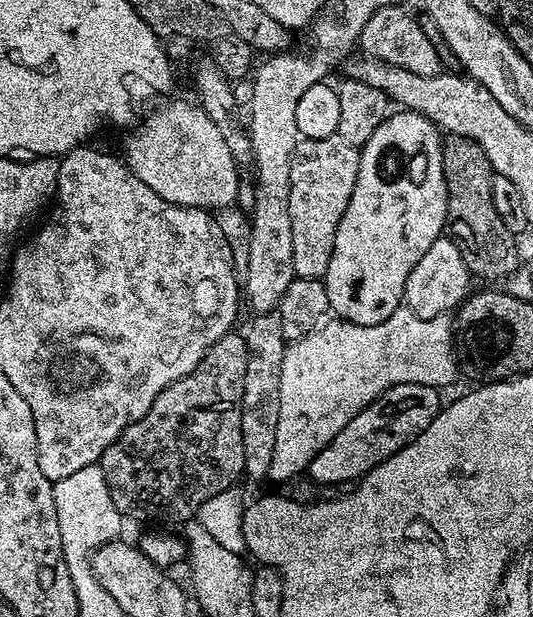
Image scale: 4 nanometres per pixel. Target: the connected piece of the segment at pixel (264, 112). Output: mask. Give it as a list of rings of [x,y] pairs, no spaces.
[[[320,17],[318,21],[314,23],[315,26],[315,42],[319,47],[316,48],[312,54],[307,54],[304,58],[286,58],[288,55],[283,52],[275,52],[270,55],[271,58],[268,62],[263,62],[257,69],[254,71],[255,79],[251,82],[251,126],[249,125],[249,137],[251,139],[251,151],[253,152],[253,156],[255,157],[255,165],[253,167],[253,173],[256,174],[255,178],[255,207],[252,210],[249,210],[249,229],[247,231],[247,265],[245,267],[245,273],[247,275],[242,275],[241,278],[241,286],[245,291],[245,302],[252,306],[252,311],[255,314],[265,314],[269,311],[272,311],[275,307],[278,307],[279,301],[281,300],[281,296],[285,292],[285,288],[289,288],[289,284],[294,280],[295,269],[293,268],[293,227],[289,224],[289,168],[291,167],[291,157],[293,156],[293,152],[295,151],[295,146],[299,141],[301,141],[301,135],[299,133],[299,129],[297,128],[297,104],[301,100],[301,96],[305,96],[305,92],[310,88],[313,84],[317,84],[318,82],[324,81],[328,76],[327,73],[330,72],[331,68],[335,64],[335,53],[338,50],[343,50],[347,45],[354,43],[357,38],[357,30],[353,25],[346,26],[343,22],[334,22],[331,18],[323,18]]]

